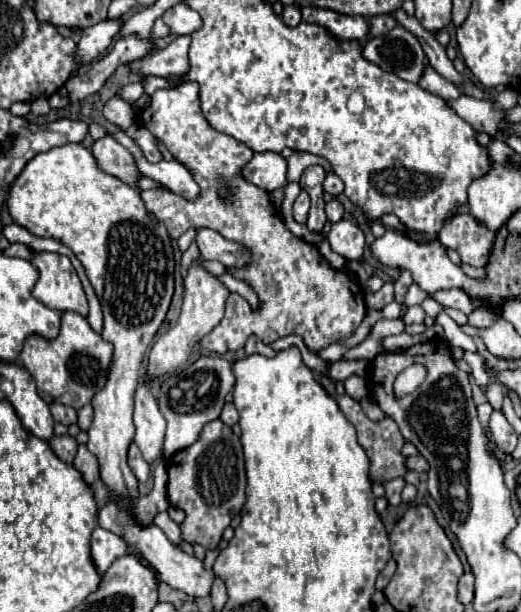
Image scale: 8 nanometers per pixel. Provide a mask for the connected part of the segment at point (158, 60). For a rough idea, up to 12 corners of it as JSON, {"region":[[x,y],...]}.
{"region":[[176,37],[154,55],[134,61],[146,75],[180,77],[188,71],[190,37]]}

